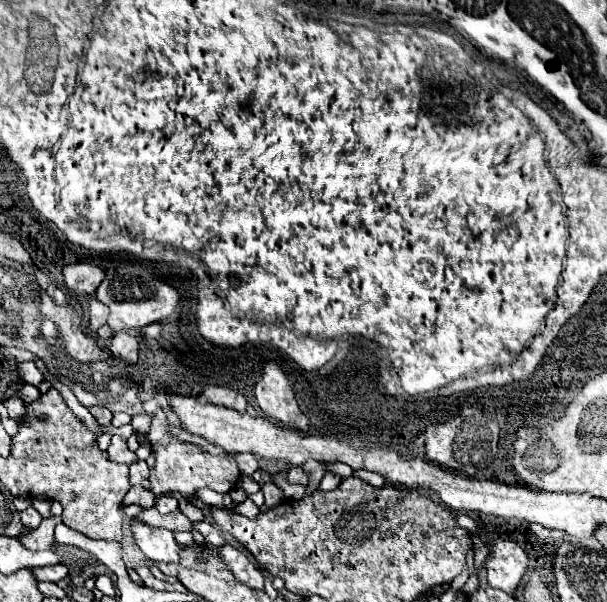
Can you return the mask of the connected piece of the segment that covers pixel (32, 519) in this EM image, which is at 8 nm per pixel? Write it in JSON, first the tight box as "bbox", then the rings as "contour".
{"bbox":[20,506,42,530],"contour":[[[34,506],[22,510],[20,518],[22,518],[22,524],[24,524],[26,530],[36,530],[40,526],[40,522],[42,522],[42,516],[38,514],[38,510]]]}

